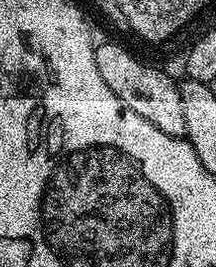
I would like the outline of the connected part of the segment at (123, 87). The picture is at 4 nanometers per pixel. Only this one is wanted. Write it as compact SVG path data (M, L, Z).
M100 42L95 49L97 70L100 71L105 85L113 89L113 93L133 113L145 117L152 125L157 125L161 133L169 133L169 137L184 138L185 109L181 105L179 83L166 75L166 70L153 69L147 61L138 59L131 51L126 51L119 43Z

